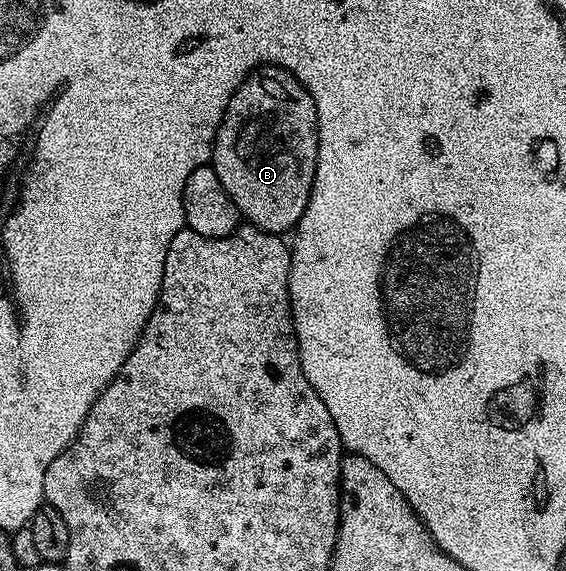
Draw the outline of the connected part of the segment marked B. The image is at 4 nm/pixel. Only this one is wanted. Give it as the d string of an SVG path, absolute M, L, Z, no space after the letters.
M254 68L237 87L213 139L211 166L252 227L278 234L296 229L315 182L317 111L311 94L286 68Z

